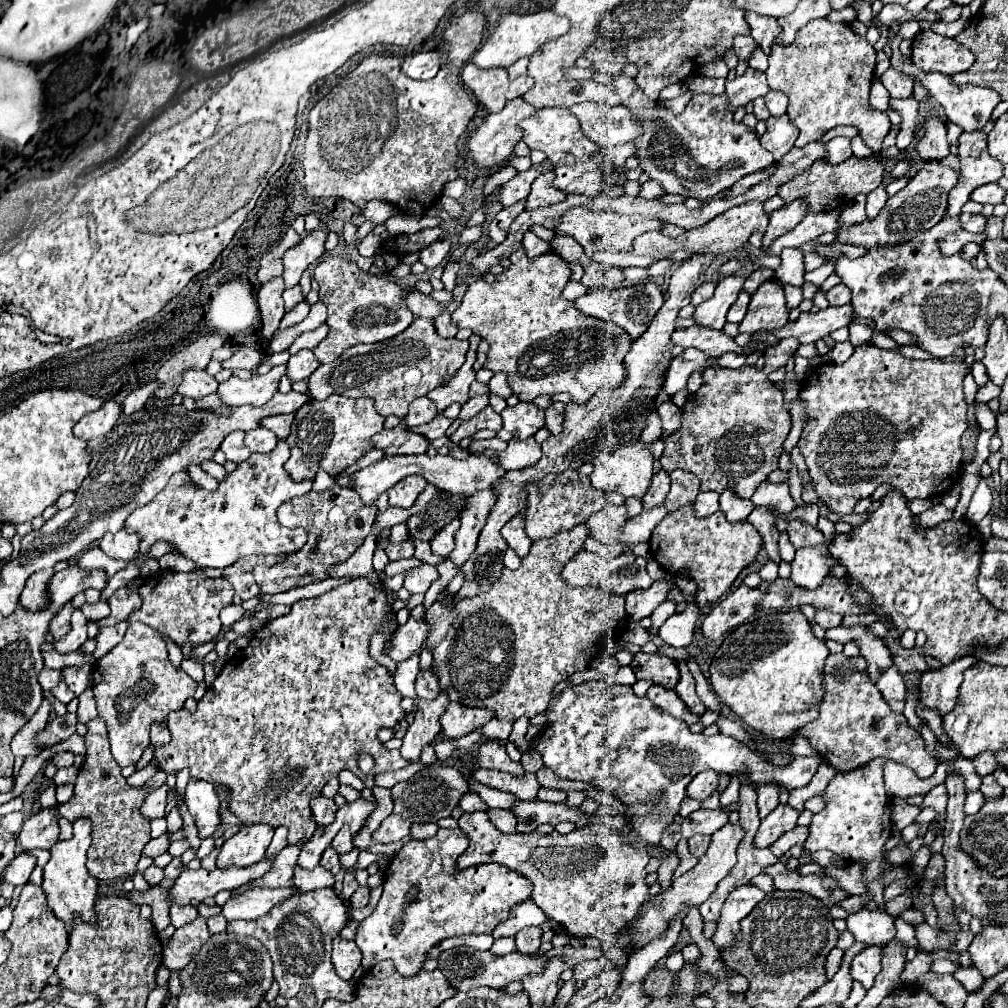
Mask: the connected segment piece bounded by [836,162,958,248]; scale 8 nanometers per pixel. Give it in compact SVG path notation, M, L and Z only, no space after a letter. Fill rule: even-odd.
M926 162L920 172L908 182L906 188L902 188L898 194L894 194L886 206L880 210L880 214L874 220L864 220L860 224L854 224L850 228L842 228L836 232L836 242L840 244L854 244L864 248L884 248L884 246L898 246L914 240L916 234L930 230L936 226L948 208L948 192L956 186L958 176L952 168L942 166L940 162Z

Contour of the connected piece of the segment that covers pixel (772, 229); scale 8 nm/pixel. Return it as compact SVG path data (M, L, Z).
M796 200L794 204L788 204L788 206L784 206L784 208L772 212L770 224L768 224L768 228L766 228L766 232L764 232L764 238L762 238L762 248L768 250L778 236L782 236L782 234L794 230L794 226L796 226L804 216L806 216L806 204L804 204L802 200Z

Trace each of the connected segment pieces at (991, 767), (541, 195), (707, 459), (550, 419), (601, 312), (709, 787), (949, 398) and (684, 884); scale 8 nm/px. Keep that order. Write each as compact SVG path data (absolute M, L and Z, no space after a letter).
M984 752L982 756L978 756L978 760L972 760L972 762L974 762L976 770L978 770L978 776L988 776L988 774L994 774L994 770L1002 768L996 762L996 758L994 758L992 752Z
M546 172L532 182L532 192L526 198L526 210L534 210L540 208L542 204L556 204L566 200L566 194L556 190L552 182L554 182L554 172Z
M784 338L776 348L768 348L764 352L766 366L762 370L756 370L756 366L742 366L738 370L730 368L708 368L704 372L704 386L690 394L688 404L682 408L682 428L674 436L668 436L664 440L666 450L660 458L660 464L666 472L674 470L686 470L698 476L700 480L700 492L712 490L722 494L726 488L730 488L736 496L750 498L754 490L768 478L772 470L778 468L778 456L782 454L782 444L790 432L790 414L784 410L784 392L768 380L766 374L772 370L778 370L786 366L786 362L794 356L800 342L794 338Z
M554 402L546 410L546 428L556 436L556 434L562 432L562 424L564 424L564 404L562 402Z
M644 282L644 284L636 284L636 286L628 286L628 288L620 288L620 290L608 290L608 288L600 288L600 290L590 290L584 296L580 296L578 300L574 300L576 308L586 314L586 316L594 316L594 318L604 318L614 322L616 326L624 328L632 340L636 340L638 336L642 336L652 318L656 316L658 308L662 306L662 292L654 282Z
M700 772L688 788L688 796L696 800L706 800L718 788L718 774L716 772Z
M862 344L842 364L818 364L800 390L806 426L798 440L806 458L812 486L836 514L850 514L854 504L874 494L880 484L890 484L904 492L908 500L934 498L958 484L962 472L960 438L968 428L962 380L970 372L964 362L912 360L896 350Z
M726 824L726 826L722 826L722 828L712 836L710 848L708 848L708 852L700 858L698 866L692 868L690 872L686 872L684 876L674 878L674 884L672 884L666 892L658 894L650 904L646 904L646 912L644 912L642 918L636 922L636 926L624 936L624 944L630 942L630 944L640 944L640 946L644 946L644 944L648 944L650 940L662 936L662 932L666 932L666 928L668 928L668 922L670 922L680 910L690 908L690 906L700 906L700 904L710 896L710 892L714 892L716 884L734 868L734 864L736 864L736 848L738 848L738 844L742 842L744 834L746 834L746 832L744 832L744 828L742 828L740 824Z

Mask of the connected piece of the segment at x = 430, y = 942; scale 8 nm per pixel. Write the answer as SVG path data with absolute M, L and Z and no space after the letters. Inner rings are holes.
M440 828L432 838L426 840L410 840L402 846L402 850L392 858L392 862L386 868L384 874L384 894L374 908L374 912L360 922L356 944L362 950L362 968L368 970L380 960L394 960L396 970L400 976L416 976L422 970L422 962L426 960L426 954L432 946L440 944L446 938L460 936L460 934L492 934L496 924L504 922L510 914L510 908L530 896L530 882L522 876L516 876L516 872L506 870L500 864L480 864L466 870L456 870L456 860L469 846L466 835L460 830L448 830ZM410 888L420 888L418 898L406 906L406 894ZM402 920L404 928L397 935L392 934L392 926Z

